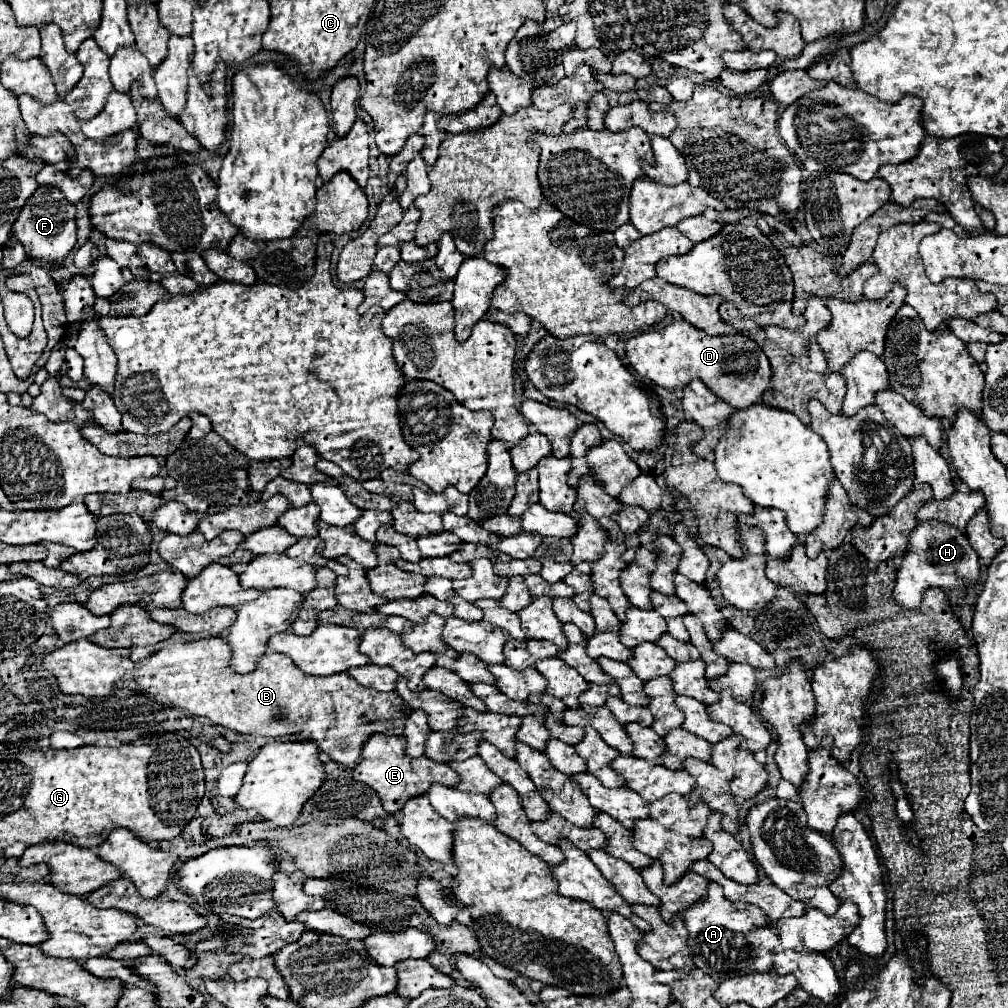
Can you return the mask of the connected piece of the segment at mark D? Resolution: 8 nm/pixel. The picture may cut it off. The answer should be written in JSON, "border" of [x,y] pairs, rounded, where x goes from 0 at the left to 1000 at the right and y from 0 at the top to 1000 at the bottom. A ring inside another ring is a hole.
{"border":[[[669,317],[657,327],[643,327],[627,333],[621,339],[621,355],[635,373],[663,387],[676,387],[687,375],[694,375],[712,395],[720,397],[730,407],[752,401],[756,391],[766,383],[764,359],[748,337],[736,331],[702,333],[679,317]]]}

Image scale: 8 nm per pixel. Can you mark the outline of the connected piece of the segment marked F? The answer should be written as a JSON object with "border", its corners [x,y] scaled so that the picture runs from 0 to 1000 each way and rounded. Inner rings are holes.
{"border":[[[40,185],[20,208],[18,218],[14,220],[14,234],[22,240],[28,256],[42,256],[48,260],[63,258],[75,242],[75,204],[63,198],[56,187]]]}

